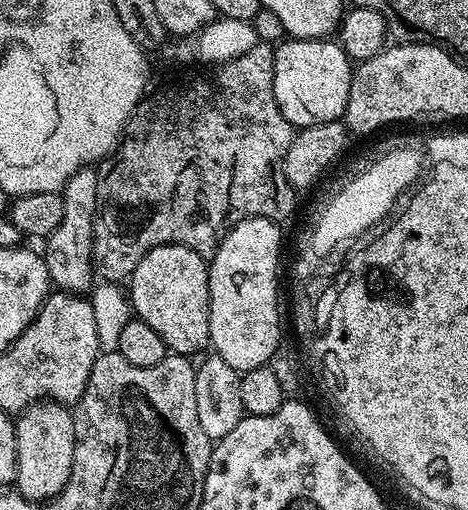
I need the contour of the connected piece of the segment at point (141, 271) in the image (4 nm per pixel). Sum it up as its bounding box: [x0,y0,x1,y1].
[129,246,209,356]

